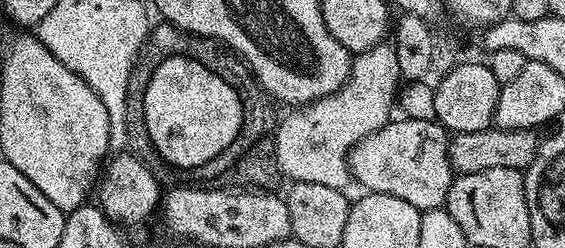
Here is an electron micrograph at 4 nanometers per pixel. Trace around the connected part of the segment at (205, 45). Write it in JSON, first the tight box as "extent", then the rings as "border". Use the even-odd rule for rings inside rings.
{"extent":[127,21,267,129],"border":[[[159,21],[156,27],[154,24],[150,28],[147,39],[143,42],[143,48],[140,49],[133,69],[129,73],[129,89],[127,91],[149,89],[149,81],[153,77],[157,65],[161,65],[161,61],[165,61],[174,55],[184,55],[190,59],[196,59],[201,65],[205,65],[205,69],[217,73],[217,77],[221,77],[221,81],[225,81],[233,88],[239,95],[239,100],[243,106],[244,128],[251,129],[250,127],[254,123],[259,127],[266,125],[267,107],[263,104],[265,92],[256,81],[255,74],[251,72],[250,67],[243,62],[242,58],[219,39],[205,37],[204,35],[190,35],[187,31],[182,31],[180,27],[175,27],[166,21]]]}

